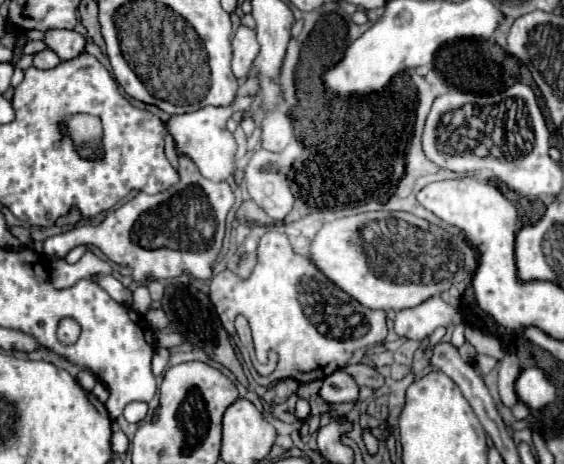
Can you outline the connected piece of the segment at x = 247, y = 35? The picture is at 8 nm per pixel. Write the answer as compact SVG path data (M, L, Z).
M240 26L234 40L232 40L232 50L234 50L232 72L236 78L246 78L252 68L252 62L256 60L258 52L260 52L260 44L256 40L254 30Z

